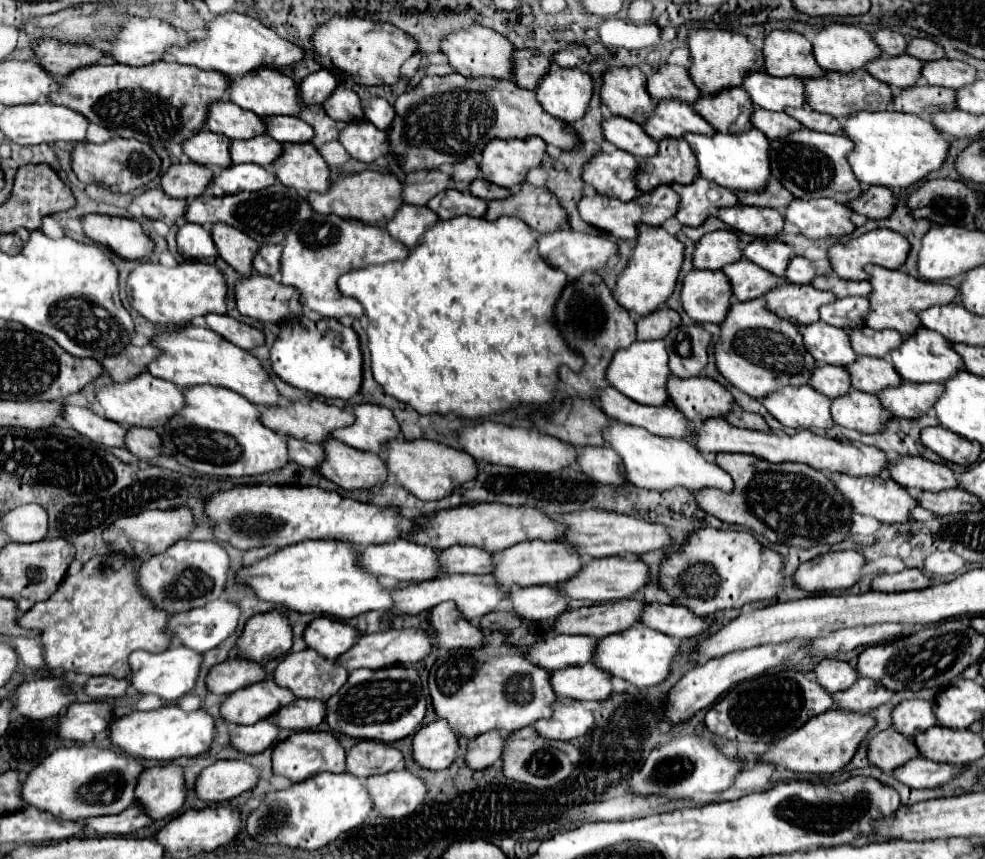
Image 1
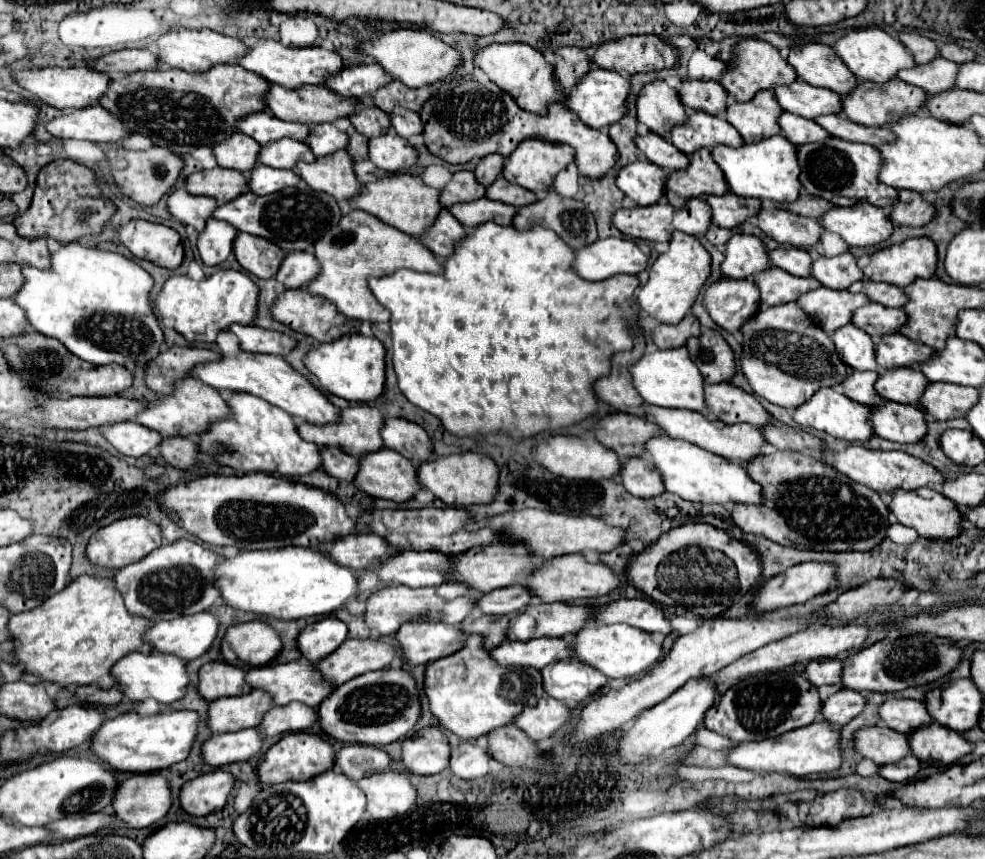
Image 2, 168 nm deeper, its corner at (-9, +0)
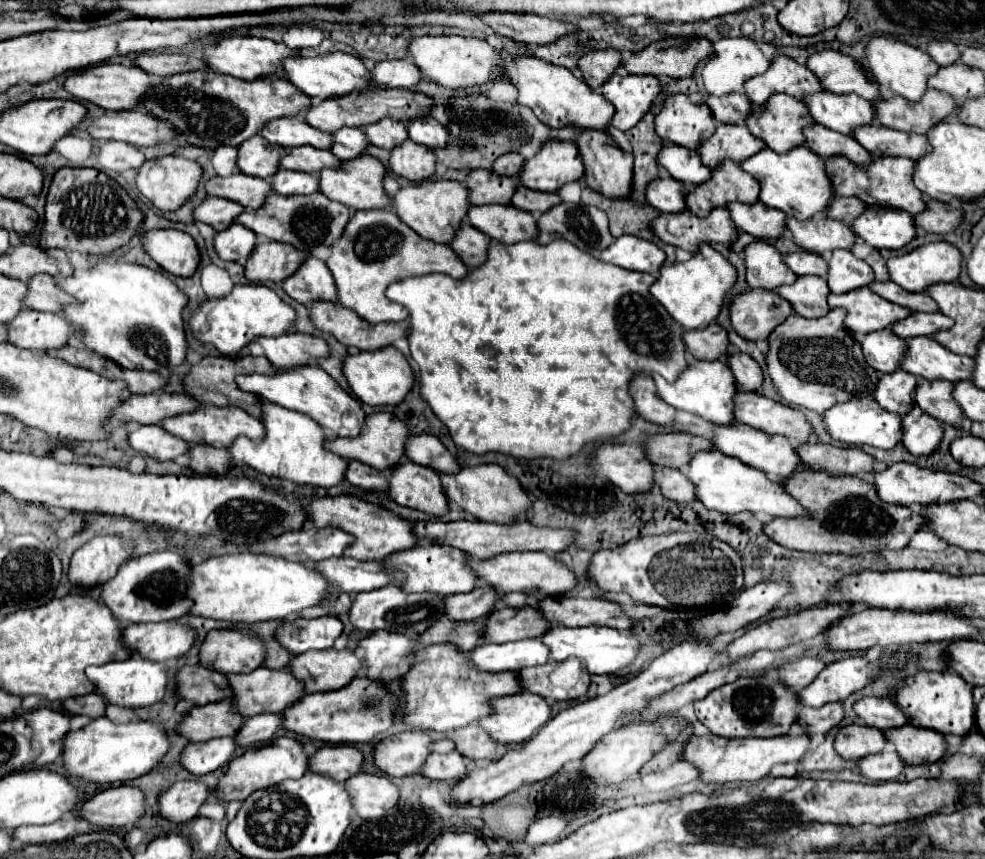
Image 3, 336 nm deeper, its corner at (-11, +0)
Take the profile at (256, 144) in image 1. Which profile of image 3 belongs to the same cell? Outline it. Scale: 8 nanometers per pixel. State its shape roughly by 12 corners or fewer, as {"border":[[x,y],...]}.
{"border":[[293,147],[281,169],[319,173],[341,161],[325,149]]}

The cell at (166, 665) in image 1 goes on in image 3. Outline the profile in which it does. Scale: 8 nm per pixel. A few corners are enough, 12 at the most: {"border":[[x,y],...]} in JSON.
{"border":[[141,655],[87,667],[119,707],[159,703],[167,665]]}

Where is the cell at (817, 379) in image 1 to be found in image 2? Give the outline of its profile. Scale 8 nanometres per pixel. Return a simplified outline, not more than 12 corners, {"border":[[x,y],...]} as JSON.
{"border":[[853,371],[843,383],[849,399],[881,407],[877,371]]}

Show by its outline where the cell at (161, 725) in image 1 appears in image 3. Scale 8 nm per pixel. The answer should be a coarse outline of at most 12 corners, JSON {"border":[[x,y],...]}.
{"border":[[97,717],[67,735],[71,775],[125,783],[171,741],[155,721]]}

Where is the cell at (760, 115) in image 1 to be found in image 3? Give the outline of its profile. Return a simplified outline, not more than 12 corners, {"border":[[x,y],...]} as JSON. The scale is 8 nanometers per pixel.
{"border":[[817,123],[803,129],[819,157],[845,155],[865,165],[873,159],[851,135]]}

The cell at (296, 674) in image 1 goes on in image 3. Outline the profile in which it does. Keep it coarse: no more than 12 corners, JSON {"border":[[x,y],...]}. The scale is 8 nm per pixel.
{"border":[[287,669],[229,675],[247,717],[285,711],[305,695]]}

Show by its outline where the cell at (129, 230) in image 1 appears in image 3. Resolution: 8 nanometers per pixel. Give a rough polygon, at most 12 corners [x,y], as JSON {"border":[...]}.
{"border":[[153,229],[143,249],[171,275],[191,277],[199,251],[191,235]]}

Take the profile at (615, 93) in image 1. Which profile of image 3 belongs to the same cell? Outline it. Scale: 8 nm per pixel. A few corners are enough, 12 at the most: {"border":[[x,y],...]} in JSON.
{"border":[[687,95],[665,99],[655,131],[697,149],[715,131],[707,105]]}

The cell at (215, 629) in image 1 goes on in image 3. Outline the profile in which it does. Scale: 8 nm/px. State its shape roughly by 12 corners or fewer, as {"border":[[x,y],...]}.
{"border":[[177,621],[133,623],[123,643],[153,661],[181,659],[195,629]]}

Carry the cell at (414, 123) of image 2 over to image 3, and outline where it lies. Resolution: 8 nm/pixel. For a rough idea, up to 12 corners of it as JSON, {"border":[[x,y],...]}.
{"border":[[431,117],[409,119],[407,133],[429,149],[445,147],[449,133]]}

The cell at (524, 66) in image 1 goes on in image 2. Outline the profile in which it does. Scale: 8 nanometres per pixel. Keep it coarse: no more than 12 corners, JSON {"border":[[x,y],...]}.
{"border":[[563,47],[555,53],[555,77],[571,91],[593,61],[585,49]]}

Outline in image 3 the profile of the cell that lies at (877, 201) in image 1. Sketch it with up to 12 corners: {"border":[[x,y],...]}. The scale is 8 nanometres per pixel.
{"border":[[925,199],[913,217],[927,233],[949,233],[961,223],[961,209]]}

